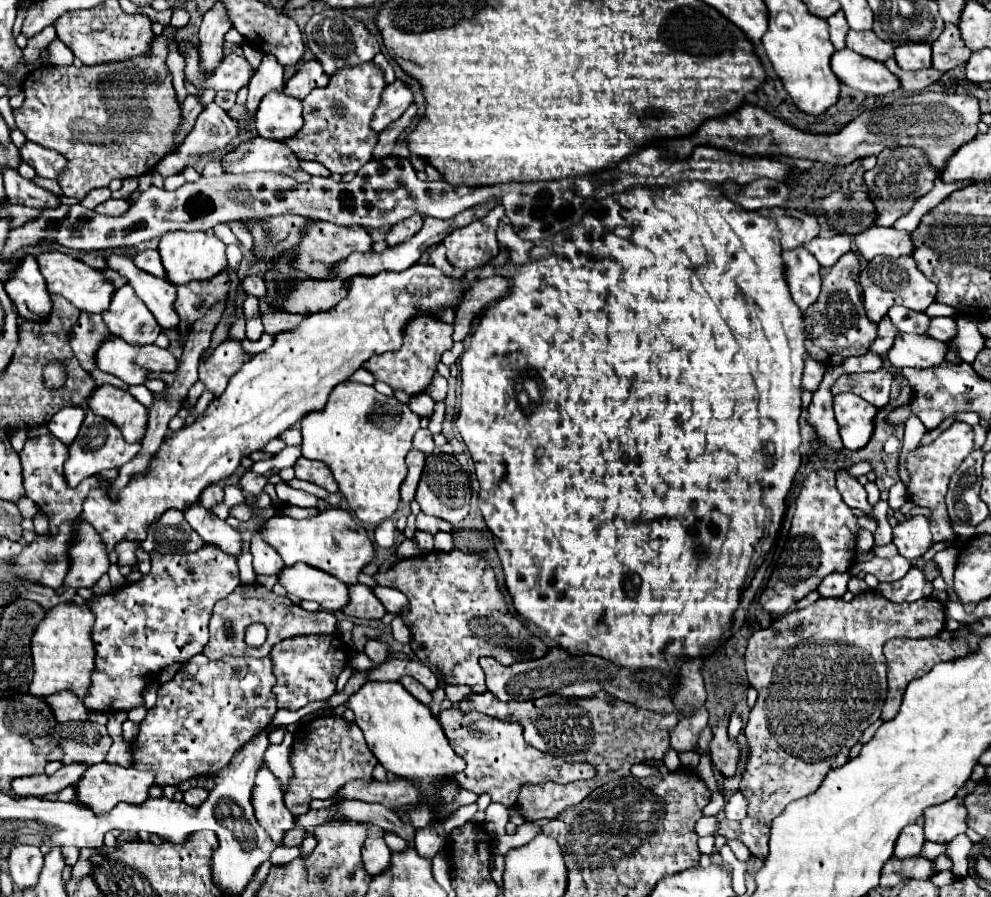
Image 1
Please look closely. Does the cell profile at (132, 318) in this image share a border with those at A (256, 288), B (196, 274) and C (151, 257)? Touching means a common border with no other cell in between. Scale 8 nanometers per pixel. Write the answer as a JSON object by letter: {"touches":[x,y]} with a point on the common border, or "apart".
{"A":"apart","B":"apart","C":"apart"}

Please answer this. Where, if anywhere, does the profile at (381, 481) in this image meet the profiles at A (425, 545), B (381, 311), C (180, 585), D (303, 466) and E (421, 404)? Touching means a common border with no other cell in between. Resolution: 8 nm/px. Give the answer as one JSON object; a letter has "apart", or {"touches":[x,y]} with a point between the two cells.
{"A":"apart","B":{"touches":[326,401]},"C":"apart","D":{"touches":[325,466]},"E":{"touches":[413,411]}}

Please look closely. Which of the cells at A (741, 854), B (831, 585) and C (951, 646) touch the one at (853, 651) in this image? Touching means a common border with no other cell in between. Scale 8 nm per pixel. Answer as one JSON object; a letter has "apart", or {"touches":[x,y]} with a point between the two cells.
{"A":{"touches":[743,844]},"B":{"touches":[831,598]},"C":{"touches":[886,663]}}

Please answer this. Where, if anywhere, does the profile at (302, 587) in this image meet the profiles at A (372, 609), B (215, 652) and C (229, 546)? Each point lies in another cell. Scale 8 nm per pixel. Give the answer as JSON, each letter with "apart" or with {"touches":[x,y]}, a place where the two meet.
{"A":{"touches":[349,598]},"B":{"touches":[328,610]},"C":"apart"}

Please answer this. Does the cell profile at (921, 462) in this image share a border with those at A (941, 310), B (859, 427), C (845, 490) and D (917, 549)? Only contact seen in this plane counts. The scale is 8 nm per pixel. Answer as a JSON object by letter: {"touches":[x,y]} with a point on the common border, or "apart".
{"A":"apart","B":"apart","C":"apart","D":{"touches":[930,532]}}

